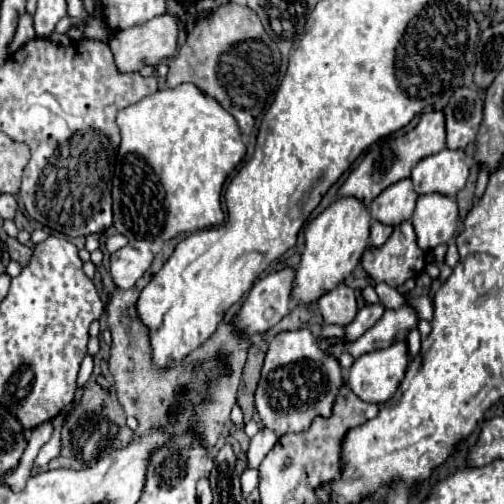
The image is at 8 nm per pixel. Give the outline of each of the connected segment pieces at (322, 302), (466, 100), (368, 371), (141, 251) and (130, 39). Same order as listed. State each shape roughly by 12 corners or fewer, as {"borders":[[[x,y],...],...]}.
{"borders":[[[335,287],[319,301],[325,323],[349,325],[357,315],[355,291]],[[459,87],[445,107],[447,149],[465,149],[481,125],[479,91]],[[405,343],[365,353],[349,369],[349,389],[385,403],[405,377]],[[149,241],[111,255],[115,287],[129,289],[153,261]],[[171,15],[109,39],[119,73],[159,65],[177,49]]]}

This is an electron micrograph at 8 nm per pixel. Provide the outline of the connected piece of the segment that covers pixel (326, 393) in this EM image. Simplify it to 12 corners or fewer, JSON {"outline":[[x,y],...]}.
{"outline":[[309,329],[279,333],[255,407],[275,435],[329,417],[341,365]]}

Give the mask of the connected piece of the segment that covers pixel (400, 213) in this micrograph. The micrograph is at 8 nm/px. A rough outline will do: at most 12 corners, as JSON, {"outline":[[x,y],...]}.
{"outline":[[411,179],[387,187],[369,215],[397,227],[411,219],[417,193]]}

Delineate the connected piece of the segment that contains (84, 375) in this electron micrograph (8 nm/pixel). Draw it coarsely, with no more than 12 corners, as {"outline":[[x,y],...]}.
{"outline":[[87,355],[81,363],[77,387],[85,387],[93,373],[93,357]]}

